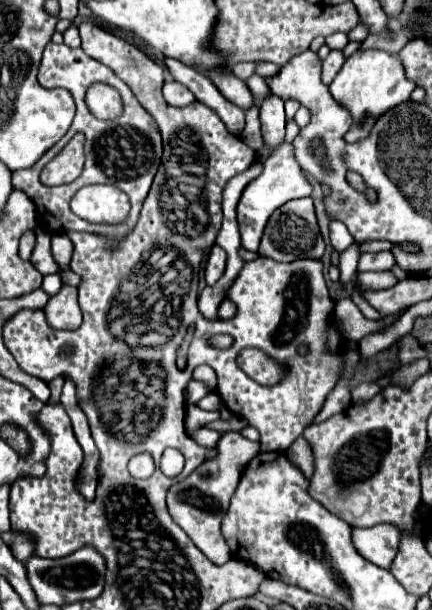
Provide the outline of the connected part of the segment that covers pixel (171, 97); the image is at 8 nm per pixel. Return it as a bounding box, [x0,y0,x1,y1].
[164,82,194,106]

